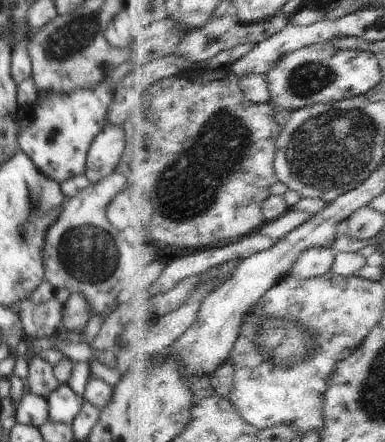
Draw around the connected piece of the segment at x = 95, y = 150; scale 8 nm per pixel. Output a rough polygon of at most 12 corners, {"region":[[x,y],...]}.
{"region":[[107,123],[93,139],[84,175],[113,174],[126,147],[124,129]]}

